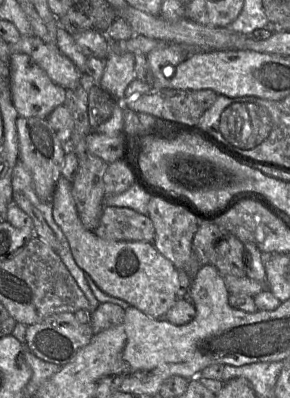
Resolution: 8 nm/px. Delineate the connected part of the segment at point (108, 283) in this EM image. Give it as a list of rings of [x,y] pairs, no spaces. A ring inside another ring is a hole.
[[[60,177],[53,195],[53,218],[66,236],[76,264],[105,294],[125,301],[151,318],[164,318],[177,300],[175,266],[152,243],[105,240],[87,230],[79,218],[71,188],[71,182]]]

